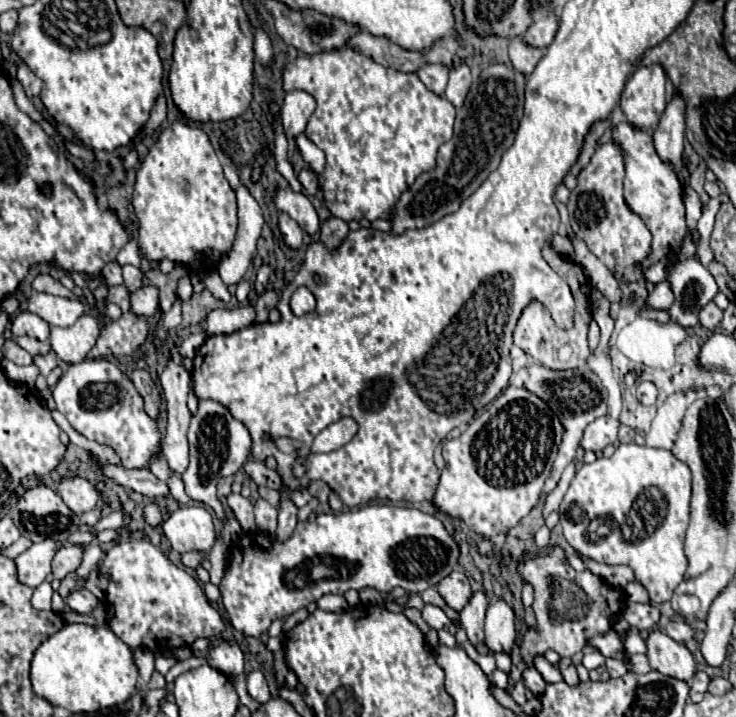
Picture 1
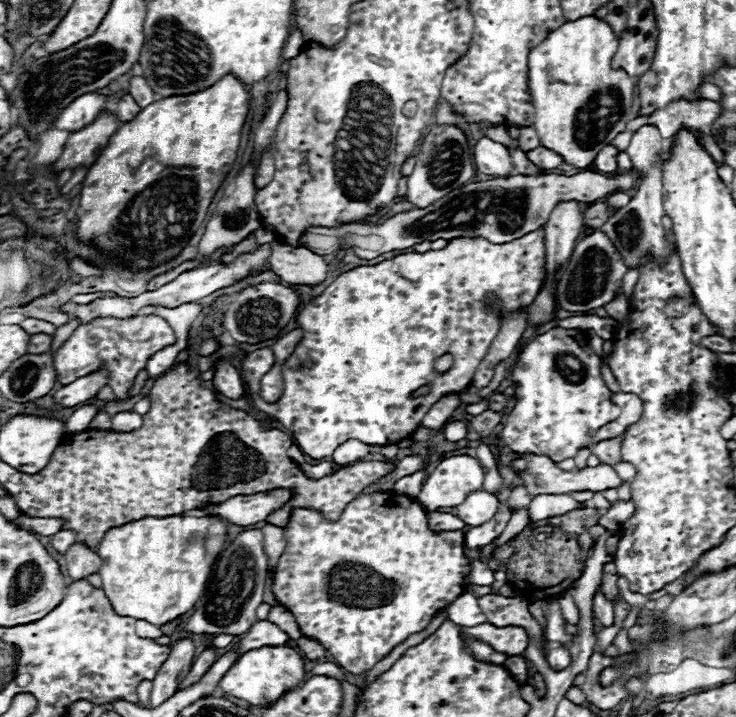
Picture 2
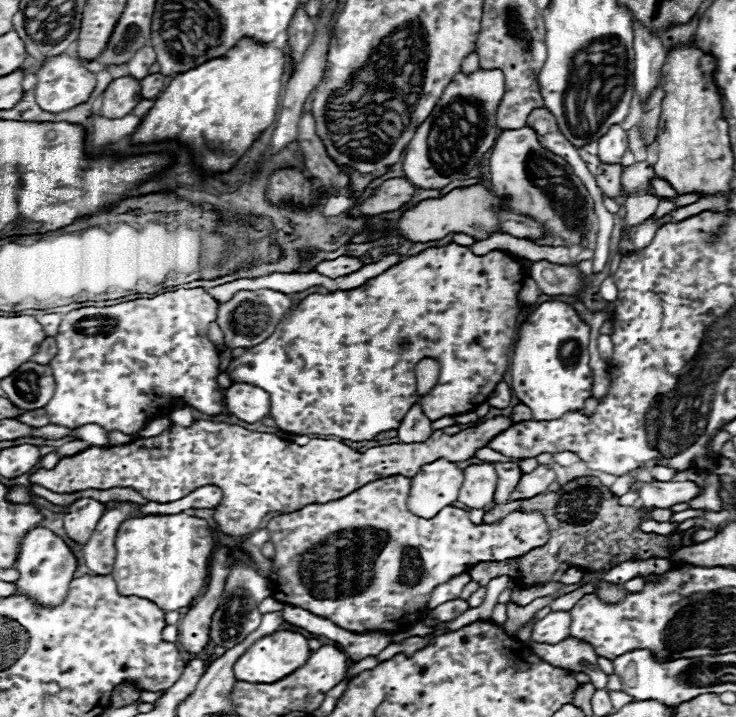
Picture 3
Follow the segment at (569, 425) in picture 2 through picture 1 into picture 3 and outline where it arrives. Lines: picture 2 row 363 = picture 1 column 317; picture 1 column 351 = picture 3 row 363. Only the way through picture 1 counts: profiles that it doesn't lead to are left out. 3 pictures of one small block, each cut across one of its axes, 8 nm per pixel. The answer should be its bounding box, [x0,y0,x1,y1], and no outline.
[510,302,592,422]

